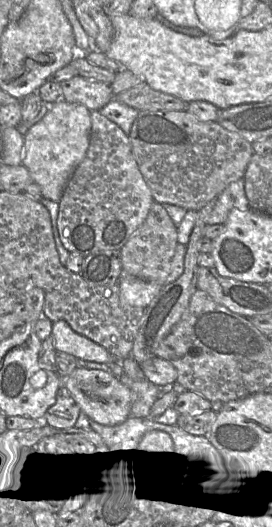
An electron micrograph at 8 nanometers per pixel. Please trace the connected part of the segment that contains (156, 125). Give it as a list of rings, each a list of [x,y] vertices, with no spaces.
[[[139,111],[129,134],[132,153],[138,168],[151,190],[153,199],[198,212],[234,181],[243,179],[254,154],[252,143],[217,122],[203,122],[187,111]]]

